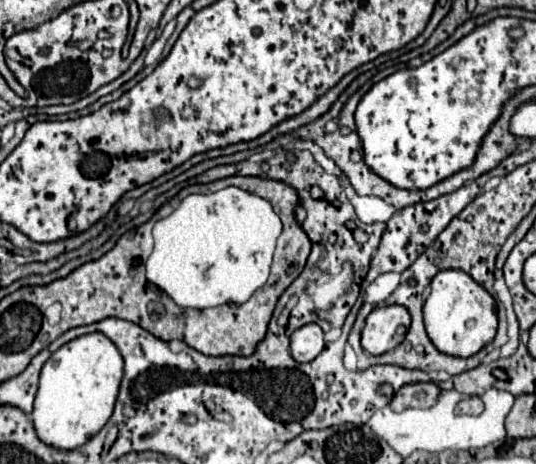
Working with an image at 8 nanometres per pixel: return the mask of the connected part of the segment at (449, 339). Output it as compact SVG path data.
M443 269L431 281L431 295L423 305L425 329L431 343L445 355L471 357L495 339L497 307L489 291L459 269Z

